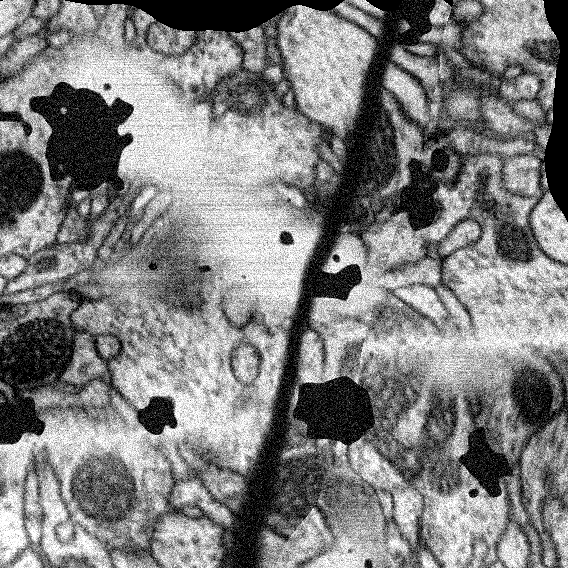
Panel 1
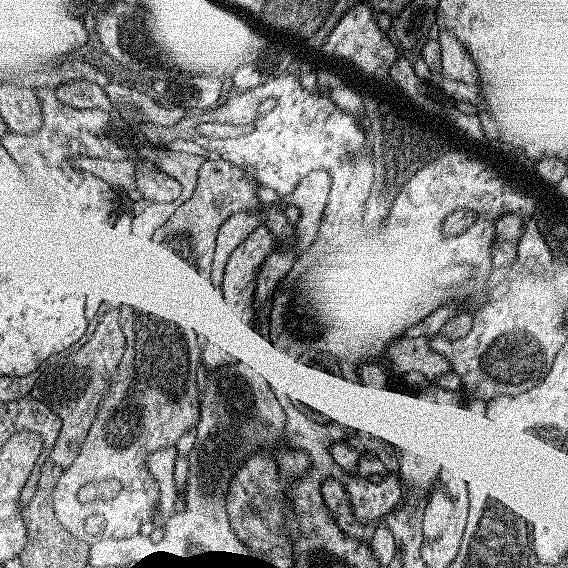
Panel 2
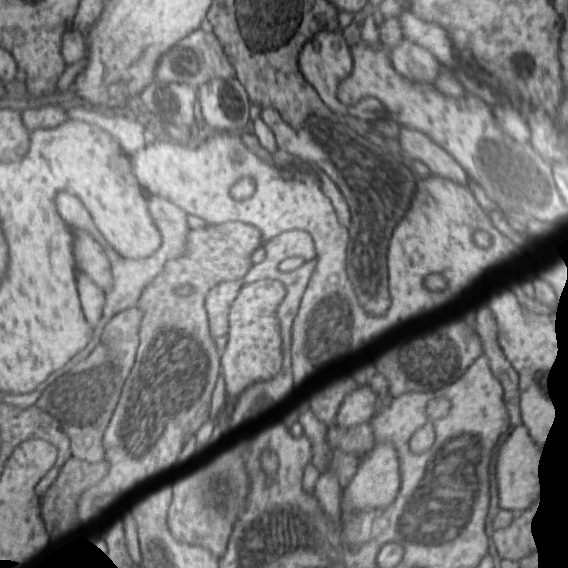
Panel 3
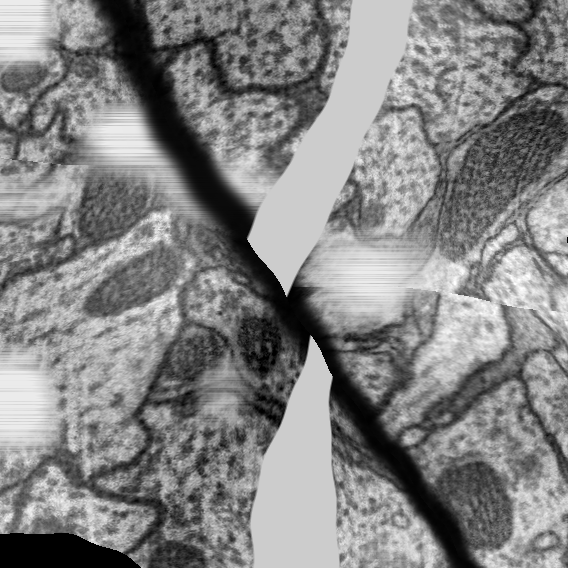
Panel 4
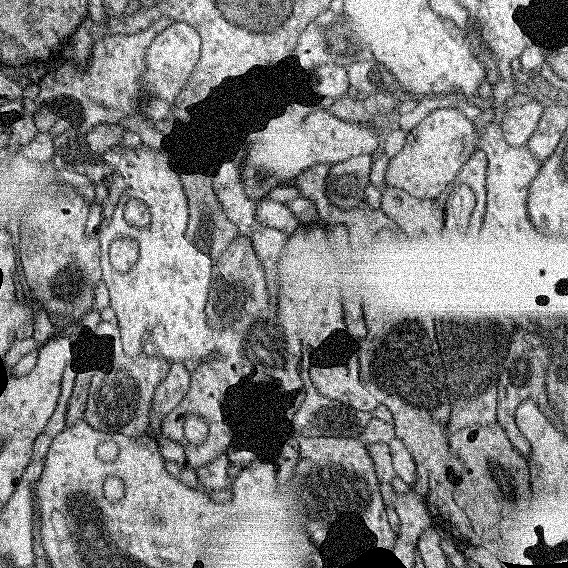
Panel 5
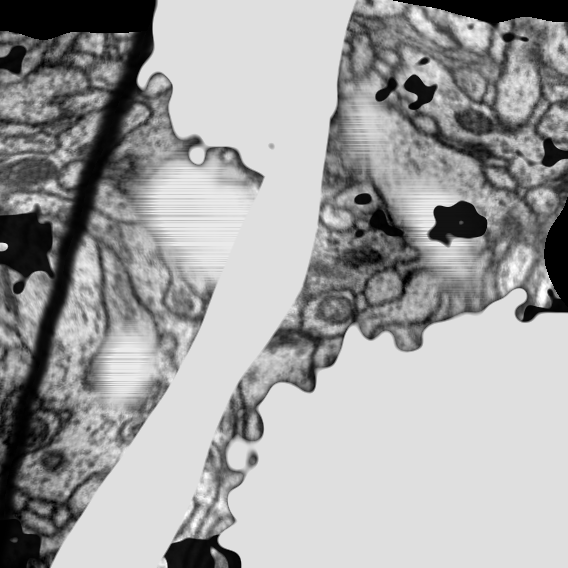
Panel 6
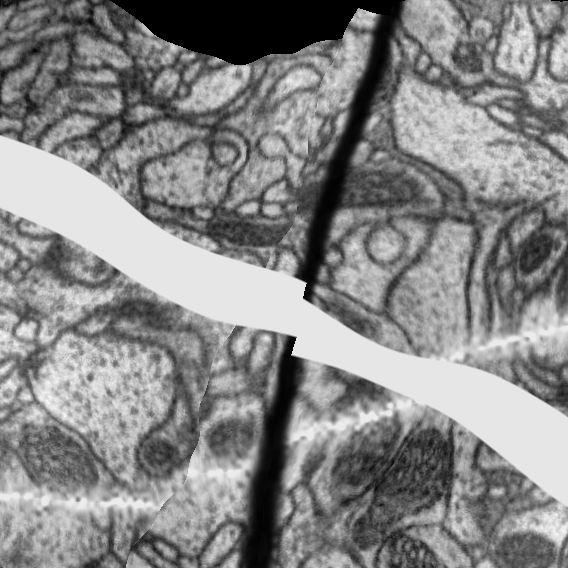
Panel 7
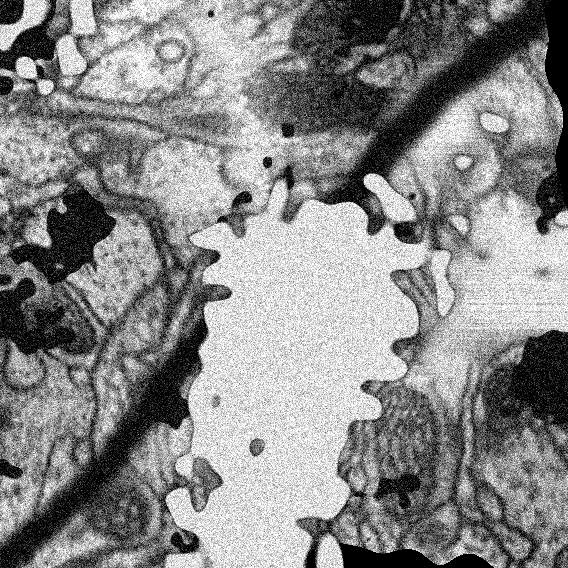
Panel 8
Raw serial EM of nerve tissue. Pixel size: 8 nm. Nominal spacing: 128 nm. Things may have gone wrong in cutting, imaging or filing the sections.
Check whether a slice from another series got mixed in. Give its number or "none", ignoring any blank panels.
4

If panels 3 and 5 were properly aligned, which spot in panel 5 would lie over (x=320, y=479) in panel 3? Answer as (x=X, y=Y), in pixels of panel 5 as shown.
(x=214, y=511)

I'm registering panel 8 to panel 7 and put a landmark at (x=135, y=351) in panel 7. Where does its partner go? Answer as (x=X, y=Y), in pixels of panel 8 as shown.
(x=117, y=202)

